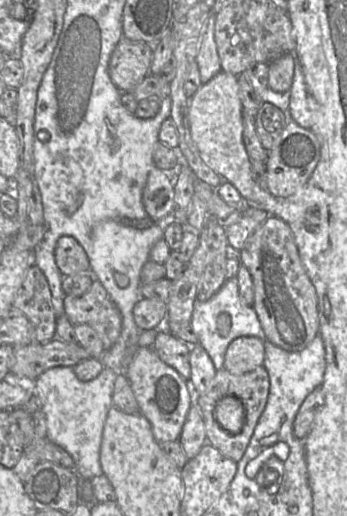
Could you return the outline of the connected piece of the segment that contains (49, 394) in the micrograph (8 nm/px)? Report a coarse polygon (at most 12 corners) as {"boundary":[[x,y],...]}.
{"boundary":[[73,367],[30,389],[47,438],[75,462],[81,484],[103,474],[100,448],[117,374],[81,381]]}

